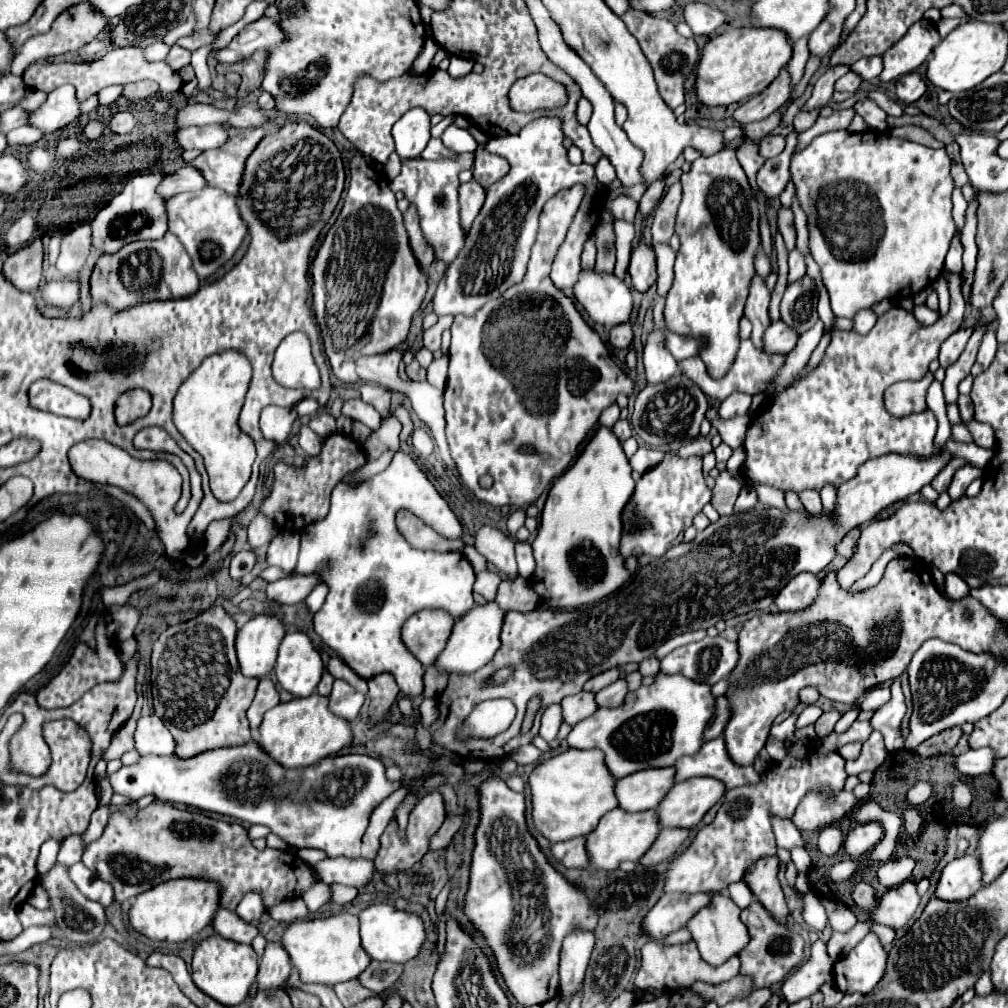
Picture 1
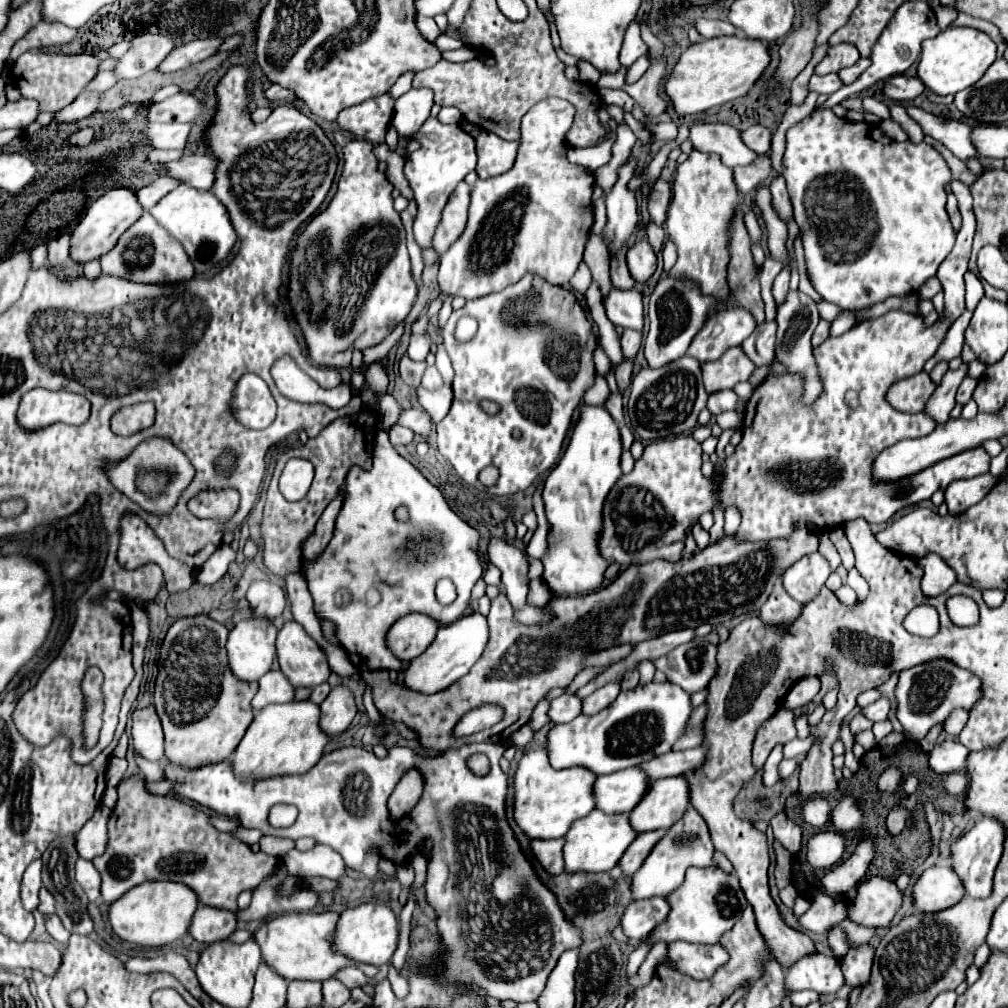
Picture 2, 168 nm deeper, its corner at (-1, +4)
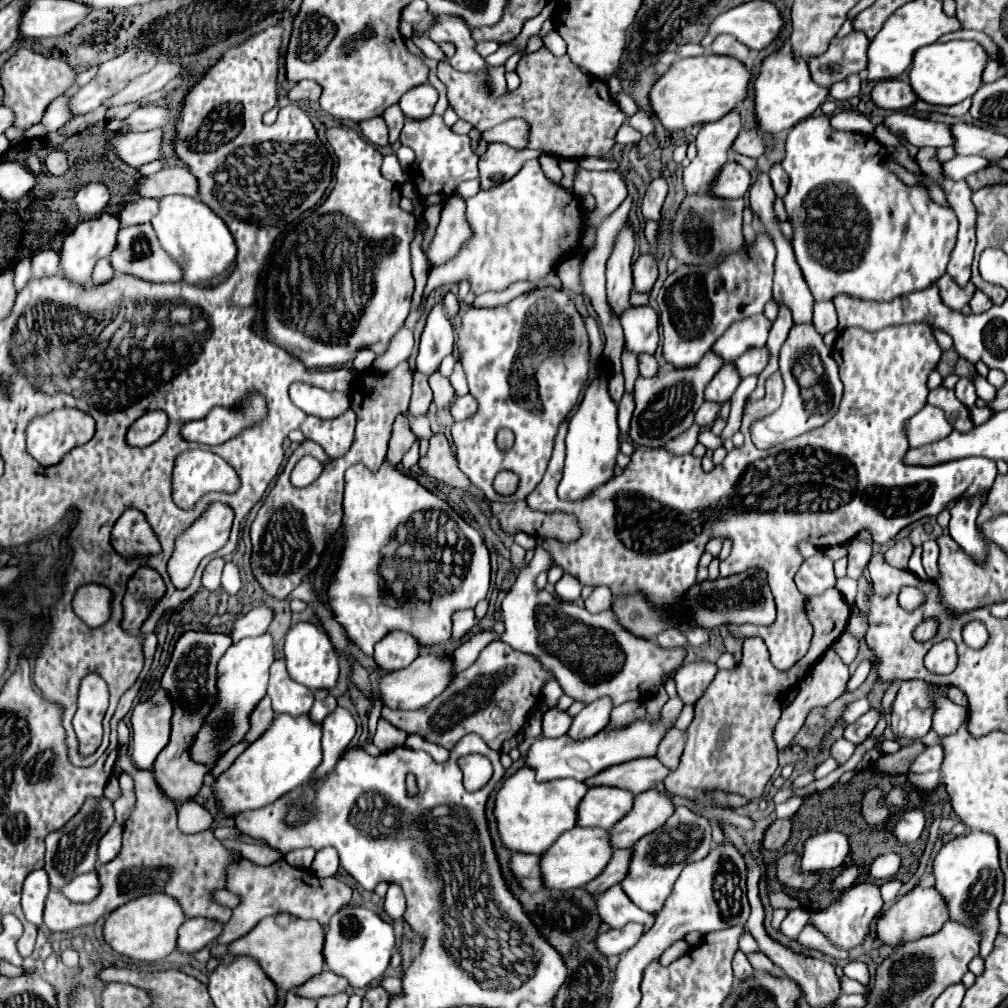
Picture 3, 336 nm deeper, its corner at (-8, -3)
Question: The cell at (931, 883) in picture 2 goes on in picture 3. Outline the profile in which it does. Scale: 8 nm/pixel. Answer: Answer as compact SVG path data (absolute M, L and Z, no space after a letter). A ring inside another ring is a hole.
M914 887L910 893L906 893L902 899L898 899L890 909L886 909L878 917L876 931L878 931L878 939L884 945L896 947L900 943L916 941L920 937L938 933L946 921L948 921L948 909L944 905L944 899L936 893L936 889L934 887L928 887L928 889Z

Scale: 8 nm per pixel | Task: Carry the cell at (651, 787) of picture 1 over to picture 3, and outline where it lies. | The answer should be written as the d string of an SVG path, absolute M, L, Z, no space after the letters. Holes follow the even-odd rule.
M592 787L582 797L576 813L578 827L612 829L632 809L634 795L616 787Z

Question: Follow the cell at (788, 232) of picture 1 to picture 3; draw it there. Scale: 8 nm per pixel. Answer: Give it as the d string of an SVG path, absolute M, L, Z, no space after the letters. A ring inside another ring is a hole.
M774 163L768 171L768 177L772 181L772 189L778 197L784 197L784 193L788 191L788 175L782 169L782 163Z

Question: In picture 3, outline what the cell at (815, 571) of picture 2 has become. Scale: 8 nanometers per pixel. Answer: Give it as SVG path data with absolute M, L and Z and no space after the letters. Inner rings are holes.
M816 553L814 557L804 559L796 573L796 585L802 595L820 595L826 589L836 585L836 575L832 567L832 559L824 553Z

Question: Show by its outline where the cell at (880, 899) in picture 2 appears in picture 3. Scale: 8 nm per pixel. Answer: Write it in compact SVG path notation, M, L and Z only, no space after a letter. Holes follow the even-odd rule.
M856 883L850 889L842 891L842 895L832 905L828 905L820 911L812 911L808 925L816 927L820 933L824 933L838 949L848 951L866 939L866 935L870 933L870 925L882 913L882 905L884 903L880 897L880 889L874 883Z

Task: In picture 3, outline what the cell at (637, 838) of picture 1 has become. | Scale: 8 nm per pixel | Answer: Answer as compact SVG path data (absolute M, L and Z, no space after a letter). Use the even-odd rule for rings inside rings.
M574 827L564 831L554 845L550 845L542 857L540 857L540 873L546 889L558 889L558 891L568 891L576 887L584 887L590 883L594 877L602 873L606 863L612 857L612 847L610 847L610 833L598 827Z

